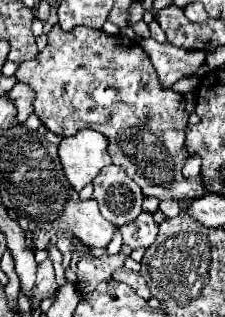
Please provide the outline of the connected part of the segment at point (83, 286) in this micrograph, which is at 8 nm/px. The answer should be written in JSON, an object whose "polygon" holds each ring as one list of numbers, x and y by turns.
{"polygon":[[79,245,71,259,71,269,77,273,77,283,75,283,77,291,81,295,85,295,85,293,91,293,99,283,109,281,111,273,115,269,123,267,123,263,129,255,131,255,131,247,127,247,127,245,123,245,117,255,105,253,101,257,93,257,87,247]]}

